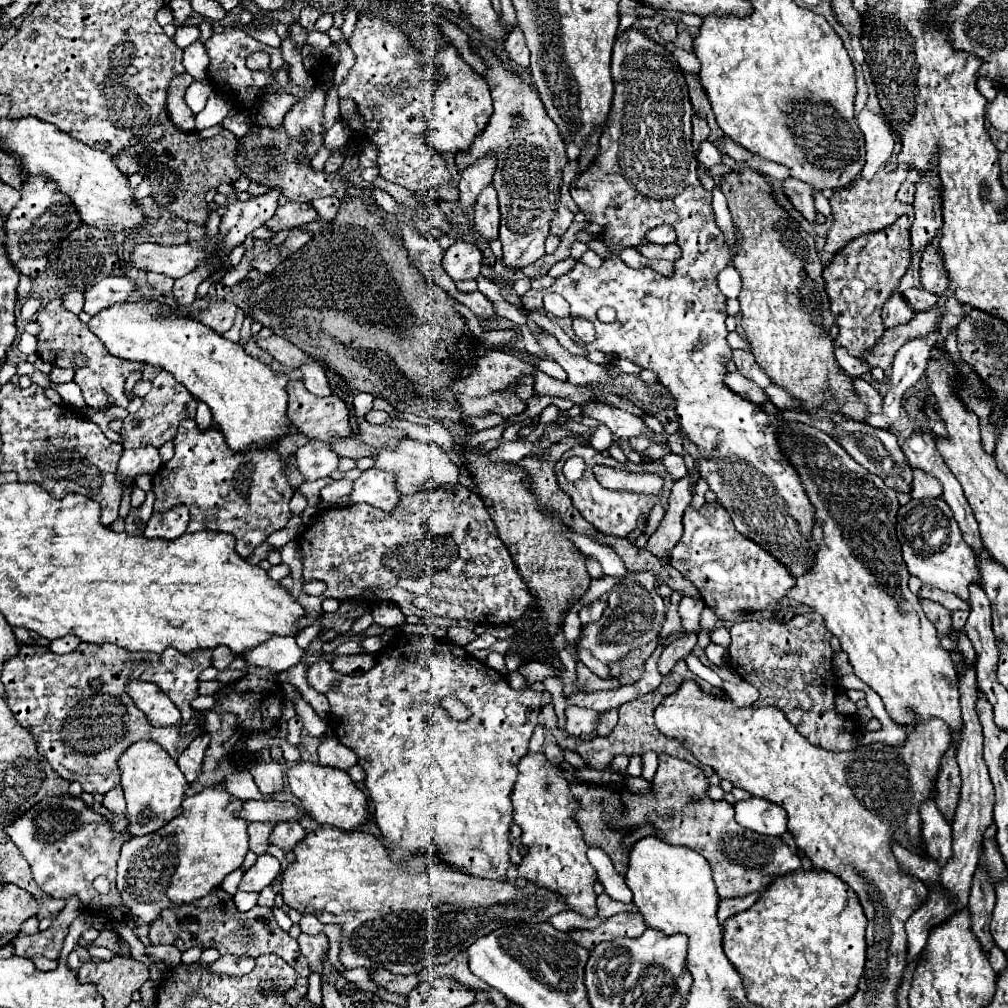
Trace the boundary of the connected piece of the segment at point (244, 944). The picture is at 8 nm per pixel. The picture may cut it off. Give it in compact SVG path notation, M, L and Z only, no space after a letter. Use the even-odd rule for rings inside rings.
M213 887L203 899L197 899L195 903L183 903L161 911L159 919L155 919L155 923L149 927L149 939L151 943L175 945L179 951L187 951L191 947L215 947L221 955L243 955L253 959L265 953L275 953L291 967L295 967L295 973L299 975L297 983L285 993L287 1003L299 1003L299 999L307 995L307 977L311 975L311 971L305 957L299 953L297 941L277 925L269 907L255 905L247 913L237 911L233 897L223 887Z

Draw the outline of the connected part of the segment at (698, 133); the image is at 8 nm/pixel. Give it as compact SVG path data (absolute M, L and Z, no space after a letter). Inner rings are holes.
M693 117L693 143L695 143L695 149L699 147L699 143L701 141L705 141L707 137L709 137L709 125L707 125L707 121L703 119L703 117Z

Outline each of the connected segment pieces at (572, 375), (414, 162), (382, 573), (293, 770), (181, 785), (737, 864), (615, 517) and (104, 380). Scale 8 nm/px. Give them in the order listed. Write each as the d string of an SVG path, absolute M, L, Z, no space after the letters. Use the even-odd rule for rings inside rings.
M541 333L537 341L567 371L569 383L573 383L573 385L593 385L593 383L601 383L603 387L609 387L611 385L611 375L607 375L605 365L595 365L595 363L591 363L591 361L587 361L583 357L577 357L577 355L569 353L549 333Z
M369 15L359 17L349 39L349 47L355 53L355 65L337 91L341 99L355 99L359 113L367 121L365 135L377 145L379 173L387 181L399 183L423 195L433 191L439 183L451 179L443 157L427 147L425 121L417 113L417 103L411 103L415 81L427 81L433 73L433 59L415 49L401 29Z
M461 483L437 487L437 491L401 495L391 513L371 505L319 511L315 521L299 535L299 547L303 579L327 583L323 595L309 597L301 591L301 581L293 581L291 575L279 581L307 613L299 617L299 631L317 621L321 603L327 597L371 602L377 597L377 601L395 603L407 617L445 615L495 625L515 623L535 605L535 595L499 539L487 505ZM419 597L429 597L431 605L425 609L413 605Z
M297 761L287 769L287 783L295 797L299 797L303 809L311 819L315 819L321 825L333 825L345 831L355 829L357 825L365 823L367 819L367 799L365 795L355 787L347 771L325 767L311 761Z
M137 741L135 745L131 745L119 759L119 775L127 799L127 815L131 821L127 831L131 831L133 835L153 833L183 813L181 801L189 787L187 779L179 771L177 761L167 755L167 751L159 747L159 743Z
M659 755L653 787L653 795L635 795L629 793L625 785L571 783L571 791L581 803L575 819L583 827L585 841L589 845L601 845L609 853L619 875L625 875L629 863L629 849L623 849L621 845L625 833L647 823L653 823L659 829L659 839L673 845L687 845L709 861L721 899L763 893L775 877L801 869L801 857L791 851L781 837L767 837L741 827L733 817L733 805L729 805L725 799L713 801L707 797L711 783L699 767L669 755ZM695 795L699 795L697 801Z
M575 445L573 449L569 449L569 451L565 451L563 455L561 455L561 459L557 461L557 465L555 465L555 473L557 473L557 481L559 481L559 487L571 497L571 501L573 501L573 505L575 505L575 509L593 525L593 527L599 527L599 531L603 531L603 535L615 535L615 537L627 537L631 531L635 531L637 529L637 525L639 525L639 521L641 519L647 519L649 515L651 515L651 511L653 511L653 507L655 505L661 505L663 509L669 505L669 495L671 495L671 487L673 487L673 477L665 471L665 465L663 465L663 461L661 459L655 459L655 461L643 461L643 463L639 463L639 465L635 465L635 463L623 463L623 465L627 465L627 469L629 471L649 471L649 473L657 473L657 475L661 475L663 479L665 479L665 485L663 485L663 495L661 497L649 497L649 495L635 495L635 493L627 493L627 491L609 491L609 489L605 489L605 487L601 487L599 485L599 481L595 479L595 475L593 475L593 465L597 465L597 463L603 463L603 465L617 465L617 461L613 459L613 457L603 457L601 453L595 453L595 455L591 455L591 445ZM573 455L577 455L577 457L583 457L585 459L585 463L587 463L587 467L585 467L585 473L583 473L583 477L579 479L579 481L569 481L565 475L563 475L563 463L569 459L569 457L573 457Z
M55 297L51 299L37 315L35 315L35 321L41 323L41 333L37 335L39 339L39 347L37 347L37 355L43 359L43 361L49 361L51 365L57 365L57 367L73 367L75 371L75 377L73 381L81 387L83 391L83 397L85 397L85 403L93 409L99 409L99 407L109 407L109 405L121 405L121 407L127 407L129 405L129 397L125 393L125 379L139 371L141 367L137 363L127 363L119 357L113 357L101 343L100 339L97 339L95 333L91 333L91 329L71 311L67 311L63 307L63 297ZM75 355L85 355L87 363L85 367L77 367L75 365Z

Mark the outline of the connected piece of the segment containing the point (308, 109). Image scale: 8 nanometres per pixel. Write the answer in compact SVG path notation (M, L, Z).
M315 87L307 93L307 97L303 97L299 103L291 107L291 111L285 115L283 121L289 137L295 137L299 135L299 131L303 133L305 129L311 131L307 137L307 151L305 151L305 155L309 157L313 157L319 145L323 143L323 135L321 135L323 105L325 105L325 91L321 87Z

